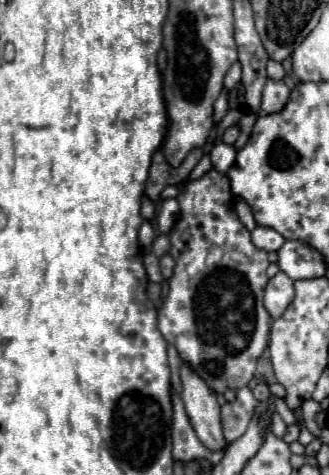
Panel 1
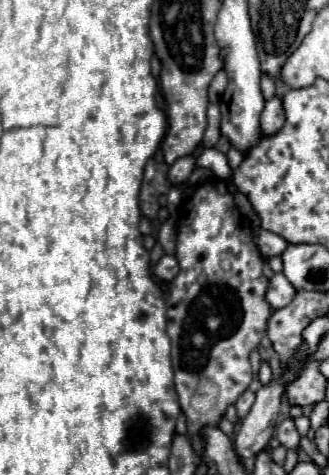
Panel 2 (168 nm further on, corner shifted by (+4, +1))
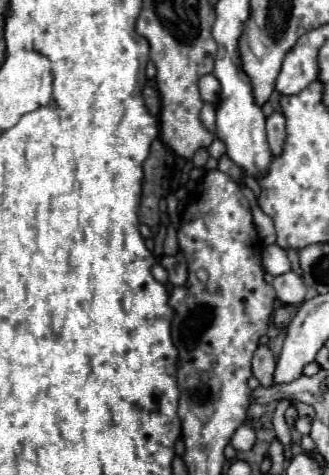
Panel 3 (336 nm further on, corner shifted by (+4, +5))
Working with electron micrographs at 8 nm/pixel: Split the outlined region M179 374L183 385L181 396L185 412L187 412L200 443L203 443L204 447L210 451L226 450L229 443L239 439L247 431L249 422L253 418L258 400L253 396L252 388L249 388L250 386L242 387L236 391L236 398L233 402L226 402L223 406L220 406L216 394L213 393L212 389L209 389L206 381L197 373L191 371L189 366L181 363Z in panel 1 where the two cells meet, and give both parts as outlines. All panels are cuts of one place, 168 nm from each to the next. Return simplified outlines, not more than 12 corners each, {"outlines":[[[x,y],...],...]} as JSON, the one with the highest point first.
{"outlines":[[[181,363],[181,396],[200,443],[226,450],[216,394]],[[252,388],[236,391],[220,406],[228,444],[247,431],[258,400]]]}

